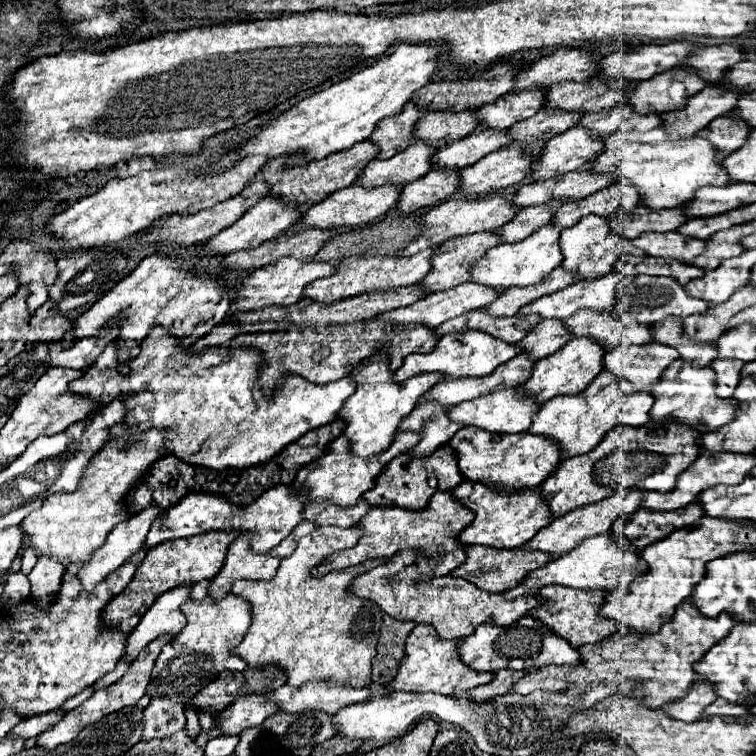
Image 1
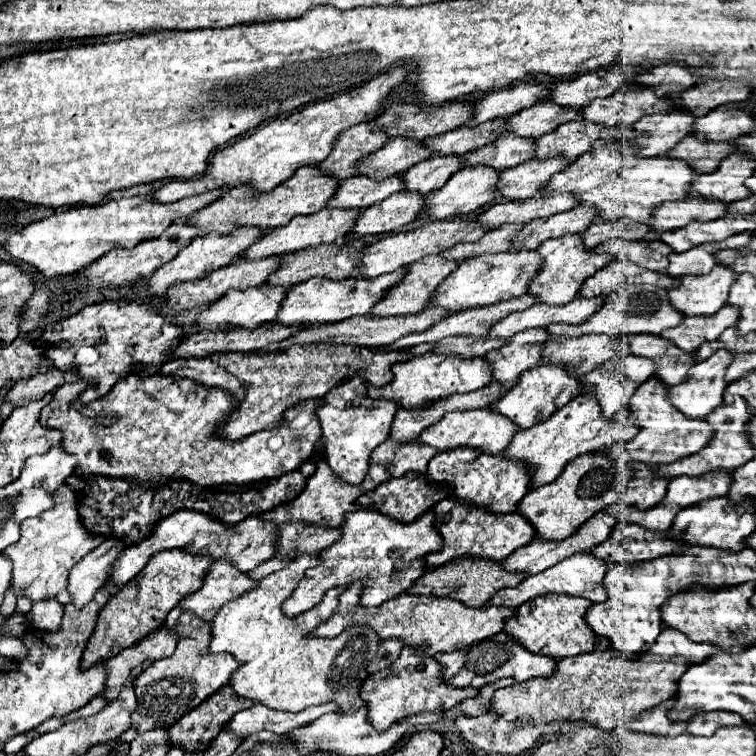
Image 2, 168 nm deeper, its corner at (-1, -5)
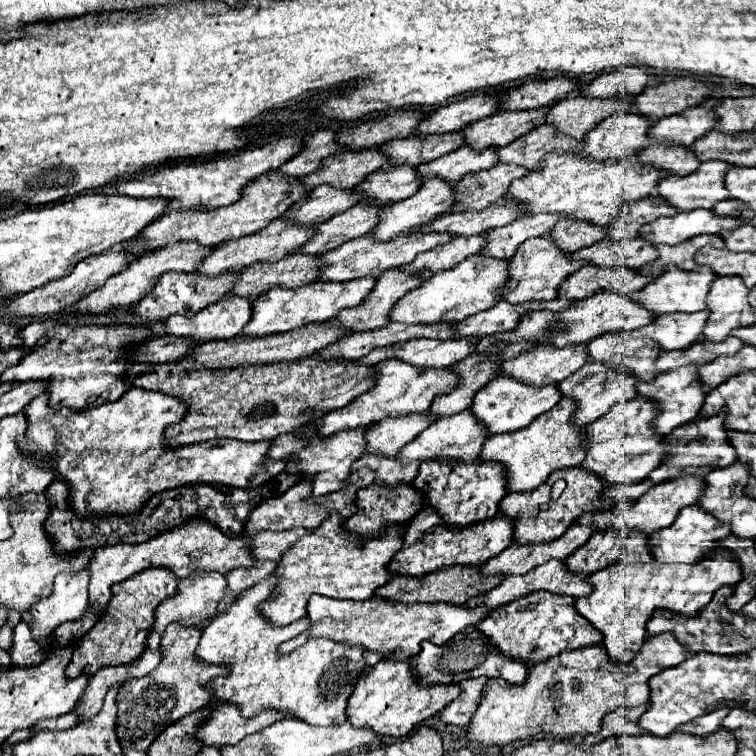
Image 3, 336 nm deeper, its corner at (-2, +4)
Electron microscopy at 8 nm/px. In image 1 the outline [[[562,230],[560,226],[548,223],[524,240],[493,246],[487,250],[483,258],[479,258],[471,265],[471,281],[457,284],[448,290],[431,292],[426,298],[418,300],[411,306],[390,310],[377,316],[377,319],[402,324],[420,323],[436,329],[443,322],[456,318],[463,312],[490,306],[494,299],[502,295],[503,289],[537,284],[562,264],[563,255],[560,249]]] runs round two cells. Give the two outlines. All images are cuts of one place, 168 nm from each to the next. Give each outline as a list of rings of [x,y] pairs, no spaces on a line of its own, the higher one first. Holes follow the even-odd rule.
[[[548,223],[524,240],[493,246],[490,250],[487,250],[483,258],[479,258],[477,262],[471,265],[471,282],[496,289],[537,284],[562,264],[563,255],[562,249],[560,249],[562,230],[560,226]]]
[[[467,281],[463,284],[457,284],[456,286],[453,286],[453,288],[448,288],[448,290],[431,292],[426,298],[418,300],[418,302],[415,302],[411,306],[390,310],[390,312],[377,316],[377,319],[402,324],[420,323],[428,326],[428,328],[436,329],[436,327],[440,326],[443,322],[456,318],[456,316],[459,316],[459,314],[462,314],[463,312],[490,306],[490,303],[494,302],[494,299],[499,298],[502,293],[503,289],[491,288],[490,286],[477,284],[477,282]]]

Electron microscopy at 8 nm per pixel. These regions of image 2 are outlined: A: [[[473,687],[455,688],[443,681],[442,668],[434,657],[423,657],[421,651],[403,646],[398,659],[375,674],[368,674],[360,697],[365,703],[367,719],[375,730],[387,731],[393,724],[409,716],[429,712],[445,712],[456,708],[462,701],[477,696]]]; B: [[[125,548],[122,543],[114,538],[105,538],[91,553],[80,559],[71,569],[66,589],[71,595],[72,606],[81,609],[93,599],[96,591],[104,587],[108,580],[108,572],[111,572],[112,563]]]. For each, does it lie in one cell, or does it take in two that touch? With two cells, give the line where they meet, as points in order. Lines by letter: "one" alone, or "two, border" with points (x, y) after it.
A: one
B: one

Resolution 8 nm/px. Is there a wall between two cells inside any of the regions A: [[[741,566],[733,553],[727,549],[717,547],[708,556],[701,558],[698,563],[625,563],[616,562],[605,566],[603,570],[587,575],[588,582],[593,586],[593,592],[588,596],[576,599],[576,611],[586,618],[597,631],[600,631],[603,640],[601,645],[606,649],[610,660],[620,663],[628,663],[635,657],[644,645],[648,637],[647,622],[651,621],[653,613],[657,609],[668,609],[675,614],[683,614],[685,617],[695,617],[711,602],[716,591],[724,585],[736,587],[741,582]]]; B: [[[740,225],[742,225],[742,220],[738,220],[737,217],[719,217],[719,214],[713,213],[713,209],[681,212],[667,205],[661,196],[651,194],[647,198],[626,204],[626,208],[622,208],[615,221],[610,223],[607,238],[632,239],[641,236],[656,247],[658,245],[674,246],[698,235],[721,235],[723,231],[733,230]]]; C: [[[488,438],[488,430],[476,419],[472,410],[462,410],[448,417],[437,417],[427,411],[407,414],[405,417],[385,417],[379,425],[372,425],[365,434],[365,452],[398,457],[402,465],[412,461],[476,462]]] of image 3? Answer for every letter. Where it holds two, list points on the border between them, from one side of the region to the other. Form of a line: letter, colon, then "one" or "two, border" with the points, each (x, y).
A: one
B: two, border (679, 212), (671, 216), (661, 216), (649, 221), (639, 230), (640, 235)
C: two, border (437, 417), (410, 440), (397, 453), (397, 456)

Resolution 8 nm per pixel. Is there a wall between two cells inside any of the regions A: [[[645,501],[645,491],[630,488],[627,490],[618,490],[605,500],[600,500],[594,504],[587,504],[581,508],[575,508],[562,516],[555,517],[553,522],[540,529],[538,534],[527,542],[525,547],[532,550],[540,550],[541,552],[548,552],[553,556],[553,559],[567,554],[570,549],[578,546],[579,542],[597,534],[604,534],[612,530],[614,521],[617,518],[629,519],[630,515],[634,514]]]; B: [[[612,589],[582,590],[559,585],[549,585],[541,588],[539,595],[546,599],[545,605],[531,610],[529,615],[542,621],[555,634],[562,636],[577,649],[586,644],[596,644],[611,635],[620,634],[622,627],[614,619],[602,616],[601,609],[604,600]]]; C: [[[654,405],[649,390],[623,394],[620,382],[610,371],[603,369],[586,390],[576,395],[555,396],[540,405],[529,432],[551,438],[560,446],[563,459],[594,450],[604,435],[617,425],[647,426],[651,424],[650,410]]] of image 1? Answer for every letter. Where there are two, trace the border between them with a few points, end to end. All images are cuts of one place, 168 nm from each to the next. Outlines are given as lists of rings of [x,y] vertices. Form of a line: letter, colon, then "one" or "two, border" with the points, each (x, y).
A: one
B: one
C: one

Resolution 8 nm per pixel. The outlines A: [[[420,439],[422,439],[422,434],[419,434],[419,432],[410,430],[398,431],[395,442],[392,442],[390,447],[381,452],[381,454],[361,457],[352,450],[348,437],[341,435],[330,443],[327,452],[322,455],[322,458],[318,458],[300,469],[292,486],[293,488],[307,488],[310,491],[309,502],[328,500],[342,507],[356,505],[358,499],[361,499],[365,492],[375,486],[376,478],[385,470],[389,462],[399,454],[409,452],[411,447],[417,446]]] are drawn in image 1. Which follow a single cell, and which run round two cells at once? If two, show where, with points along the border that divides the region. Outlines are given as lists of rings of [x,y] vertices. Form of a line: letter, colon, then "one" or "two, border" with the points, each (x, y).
A: one

